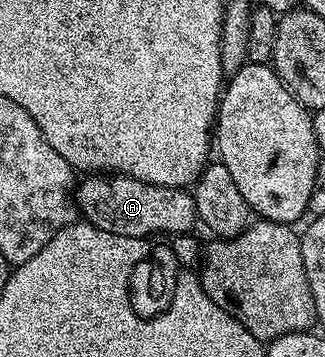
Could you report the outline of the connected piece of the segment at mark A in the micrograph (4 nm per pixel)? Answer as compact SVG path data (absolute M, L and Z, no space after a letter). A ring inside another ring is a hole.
M92 173L79 180L74 194L79 214L86 222L122 237L148 239L152 235L187 235L198 223L193 192L182 187L150 185L129 175Z

